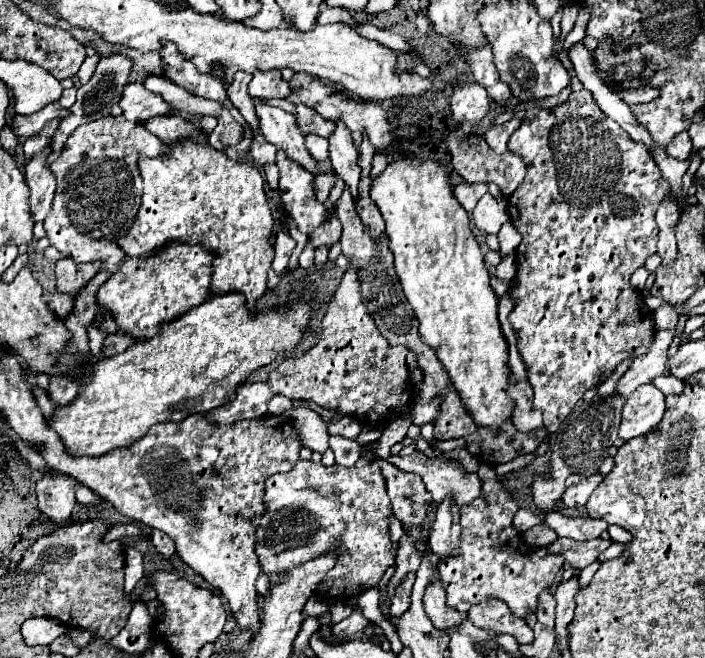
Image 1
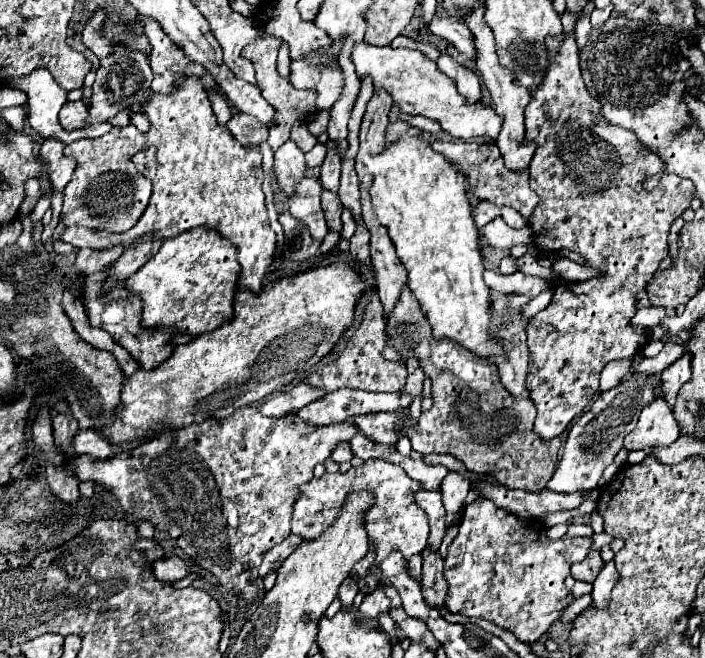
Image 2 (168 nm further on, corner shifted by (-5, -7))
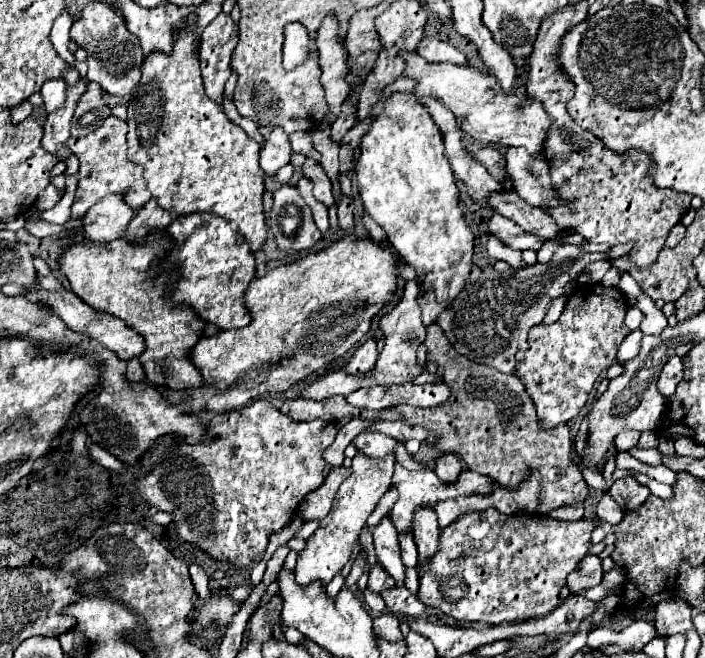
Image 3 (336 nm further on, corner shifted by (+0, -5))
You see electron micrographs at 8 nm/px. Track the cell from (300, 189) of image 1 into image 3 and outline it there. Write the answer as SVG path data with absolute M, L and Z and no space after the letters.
M276 128L260 150L260 168L268 176L274 176L282 166L290 164L290 154L292 148L290 148L288 134L282 128Z

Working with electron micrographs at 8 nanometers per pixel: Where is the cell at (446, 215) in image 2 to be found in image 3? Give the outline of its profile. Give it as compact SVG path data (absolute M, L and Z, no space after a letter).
M394 94L386 100L384 110L378 114L370 132L362 138L356 176L364 210L376 220L378 226L382 226L402 260L414 266L418 284L430 288L436 302L450 306L470 278L474 236L460 208L456 180L442 148L442 132L438 132L438 126L430 118L426 106L414 100L414 94Z

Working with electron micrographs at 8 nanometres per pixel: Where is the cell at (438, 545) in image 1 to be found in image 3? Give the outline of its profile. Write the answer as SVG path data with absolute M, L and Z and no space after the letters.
M442 454L438 460L436 460L436 468L434 472L438 474L438 478L444 482L444 484L454 484L462 472L462 462L458 460L458 456L454 454Z

